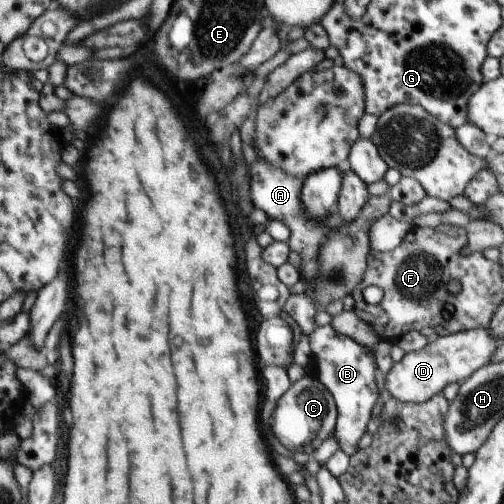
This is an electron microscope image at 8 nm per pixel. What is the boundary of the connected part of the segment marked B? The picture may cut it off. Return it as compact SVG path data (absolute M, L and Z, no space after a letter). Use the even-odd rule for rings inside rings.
M331 324L319 327L309 335L311 358L309 362L314 368L315 376L334 394L338 406L336 430L333 432L339 448L345 451L348 457L357 450L357 441L369 422L371 408L378 395L375 387L375 361L371 349L357 344L352 338L345 336Z

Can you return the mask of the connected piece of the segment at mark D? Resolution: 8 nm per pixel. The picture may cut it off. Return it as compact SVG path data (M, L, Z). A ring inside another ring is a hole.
M485 328L459 331L442 337L436 336L418 351L409 351L400 361L394 362L383 376L383 386L391 398L402 403L419 404L428 401L449 383L461 383L481 366L487 365L493 350L501 343L501 339L494 339Z

